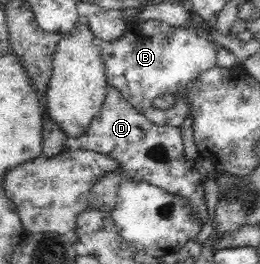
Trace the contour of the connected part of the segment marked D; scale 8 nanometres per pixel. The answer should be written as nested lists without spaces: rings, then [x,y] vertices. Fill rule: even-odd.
[[[107,85],[107,95],[101,109],[91,121],[83,137],[74,139],[73,146],[81,150],[102,152],[114,157],[122,165],[120,180],[146,180],[159,188],[186,197],[194,211],[201,216],[202,224],[207,219],[207,206],[204,199],[204,184],[207,177],[198,175],[194,163],[186,160],[180,127],[167,124],[153,124],[146,115],[133,109],[133,106],[118,90]]]

